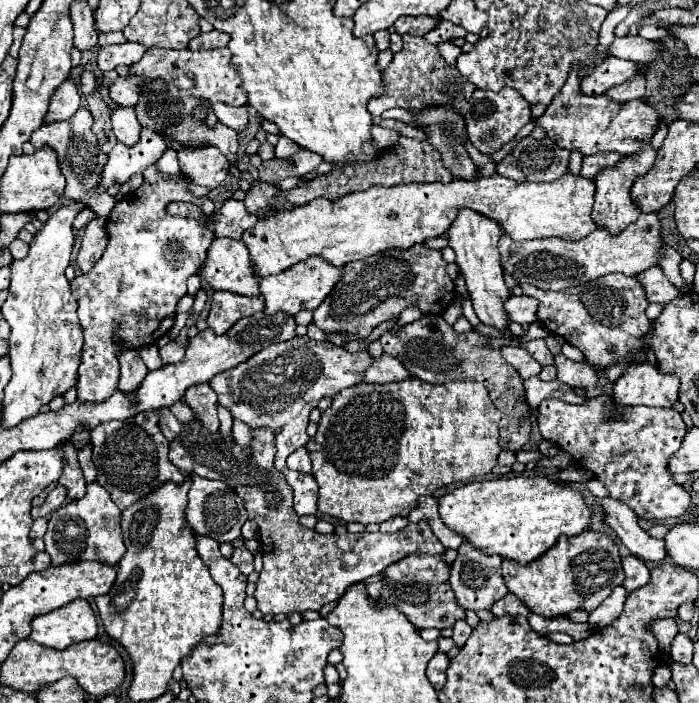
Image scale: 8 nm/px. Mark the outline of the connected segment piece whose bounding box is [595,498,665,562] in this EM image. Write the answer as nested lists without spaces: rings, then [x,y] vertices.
[[[595,498],[595,502],[603,508],[607,524],[617,532],[631,554],[639,556],[645,562],[661,562],[665,558],[665,542],[651,538],[639,526],[637,514],[627,504],[615,498]]]

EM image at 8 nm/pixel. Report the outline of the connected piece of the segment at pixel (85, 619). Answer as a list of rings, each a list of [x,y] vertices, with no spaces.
[[[73,600],[71,604],[37,616],[31,622],[31,640],[47,648],[67,648],[75,642],[93,640],[97,636],[95,612],[87,600]]]

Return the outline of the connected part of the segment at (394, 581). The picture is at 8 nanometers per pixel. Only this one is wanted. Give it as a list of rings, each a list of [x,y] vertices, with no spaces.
[[[407,556],[391,564],[383,574],[389,584],[381,590],[381,600],[395,604],[417,628],[445,630],[465,618],[465,610],[457,604],[449,586],[449,564],[445,556]]]

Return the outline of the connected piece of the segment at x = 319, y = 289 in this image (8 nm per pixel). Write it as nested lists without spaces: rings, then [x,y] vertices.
[[[317,256],[297,262],[295,266],[283,270],[279,274],[261,278],[259,290],[261,290],[261,296],[265,298],[265,312],[267,314],[287,312],[287,314],[295,316],[301,310],[315,310],[325,300],[325,296],[331,292],[331,288],[339,282],[339,278],[341,278],[341,268],[331,266],[329,262],[325,262],[323,258],[317,258]]]

